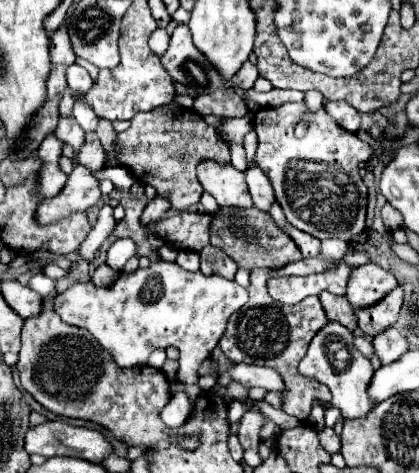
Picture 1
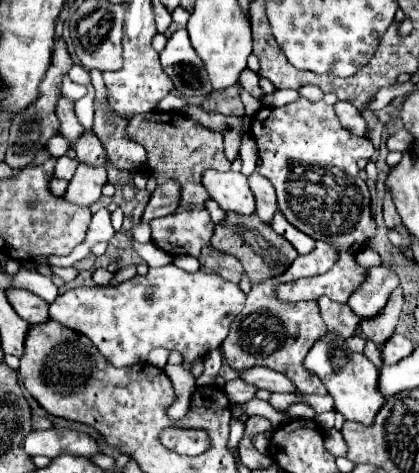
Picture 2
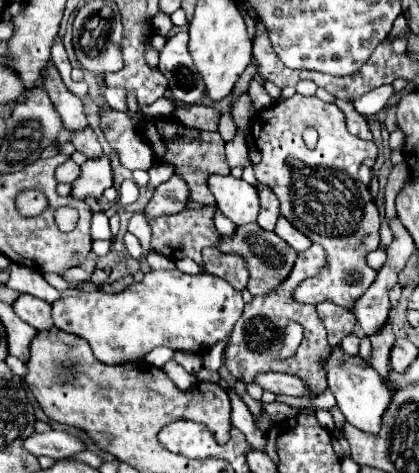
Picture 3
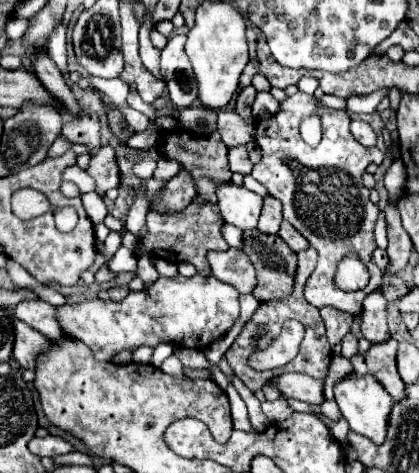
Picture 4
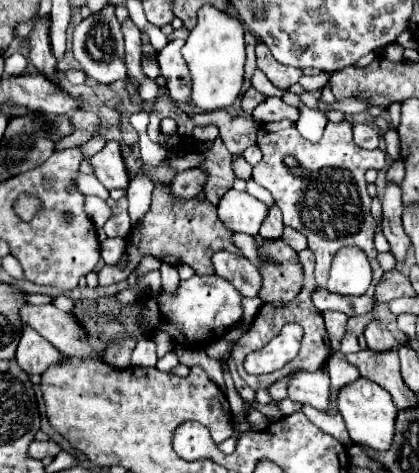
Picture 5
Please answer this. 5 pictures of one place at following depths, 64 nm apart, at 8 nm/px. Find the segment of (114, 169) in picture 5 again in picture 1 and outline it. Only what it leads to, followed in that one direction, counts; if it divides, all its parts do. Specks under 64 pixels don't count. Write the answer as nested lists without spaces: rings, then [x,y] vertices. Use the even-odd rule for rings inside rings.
[[[78,164],[68,176],[66,186],[54,198],[40,200],[36,208],[36,222],[40,226],[54,224],[74,212],[88,210],[98,200],[100,200],[98,180],[92,176],[88,168]]]

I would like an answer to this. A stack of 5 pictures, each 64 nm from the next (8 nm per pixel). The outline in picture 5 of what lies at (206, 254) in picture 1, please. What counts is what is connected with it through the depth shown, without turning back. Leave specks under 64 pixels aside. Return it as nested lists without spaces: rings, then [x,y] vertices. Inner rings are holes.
[[[216,252],[212,256],[214,270],[220,278],[234,284],[234,288],[242,296],[258,296],[258,290],[262,286],[262,278],[256,270],[256,266],[240,254],[234,252]]]

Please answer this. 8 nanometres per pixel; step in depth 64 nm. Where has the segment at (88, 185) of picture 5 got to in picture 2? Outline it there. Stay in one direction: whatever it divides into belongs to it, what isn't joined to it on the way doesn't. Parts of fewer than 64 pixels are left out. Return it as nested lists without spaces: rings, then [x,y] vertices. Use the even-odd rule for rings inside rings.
[[[62,156],[58,158],[56,162],[56,168],[54,168],[54,174],[58,174],[58,178],[64,178],[64,180],[70,180],[70,176],[74,174],[74,170],[78,168],[78,160],[70,160],[68,156]]]

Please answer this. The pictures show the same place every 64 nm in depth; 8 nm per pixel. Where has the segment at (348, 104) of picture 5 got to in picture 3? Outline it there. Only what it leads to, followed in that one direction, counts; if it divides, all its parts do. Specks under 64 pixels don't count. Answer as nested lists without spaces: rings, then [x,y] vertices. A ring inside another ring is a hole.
[[[380,86],[380,88],[372,90],[370,94],[366,94],[364,98],[360,98],[358,102],[354,102],[354,106],[356,106],[364,116],[378,114],[392,96],[394,96],[394,86]]]

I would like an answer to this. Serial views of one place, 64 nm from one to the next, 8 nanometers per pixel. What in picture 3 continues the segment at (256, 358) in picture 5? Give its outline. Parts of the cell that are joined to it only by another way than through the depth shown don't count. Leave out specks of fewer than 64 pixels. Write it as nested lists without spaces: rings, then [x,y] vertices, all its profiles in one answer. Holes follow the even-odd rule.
[[[288,324],[286,328],[286,336],[284,336],[284,348],[282,348],[282,356],[292,356],[292,352],[298,348],[302,340],[302,328],[300,324]]]

